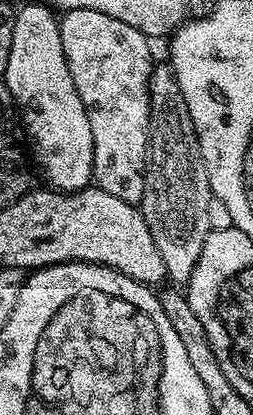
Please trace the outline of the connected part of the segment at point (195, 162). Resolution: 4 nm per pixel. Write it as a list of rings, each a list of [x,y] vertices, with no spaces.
[[[153,65],[152,75],[148,81],[148,160],[144,171],[144,195],[138,203],[138,209],[144,215],[150,228],[150,236],[154,238],[154,244],[162,256],[165,275],[180,282],[176,284],[187,284],[191,280],[198,258],[202,256],[202,248],[206,244],[206,236],[210,230],[208,209],[211,198],[212,189],[200,155],[194,120],[178,88],[178,80],[171,65]]]

